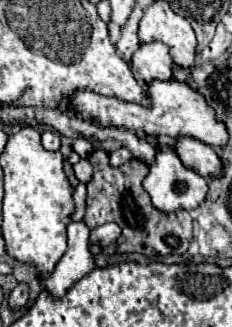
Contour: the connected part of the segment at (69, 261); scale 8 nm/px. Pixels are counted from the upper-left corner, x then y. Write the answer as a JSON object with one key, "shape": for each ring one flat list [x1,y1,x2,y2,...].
{"shape":[[83,221,71,223,67,227,67,235,69,235,67,253,63,255,51,277,45,281,45,287,55,297,63,297,65,291,75,281,79,281,85,273,89,273,95,267,93,255,89,251,89,227]]}

